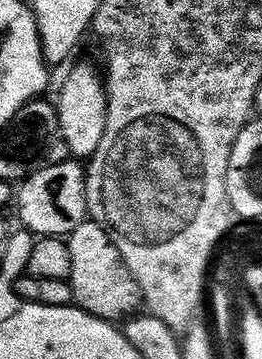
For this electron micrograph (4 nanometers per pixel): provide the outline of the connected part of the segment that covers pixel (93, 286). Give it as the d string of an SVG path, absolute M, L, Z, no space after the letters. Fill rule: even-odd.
M86 219L82 223L78 223L78 227L74 227L72 233L67 234L66 240L70 247L70 275L67 280L72 288L72 300L76 308L84 309L98 319L113 323L123 322L133 316L142 305L140 288L134 275L130 275L118 247L114 247L114 243L104 227L94 220Z

